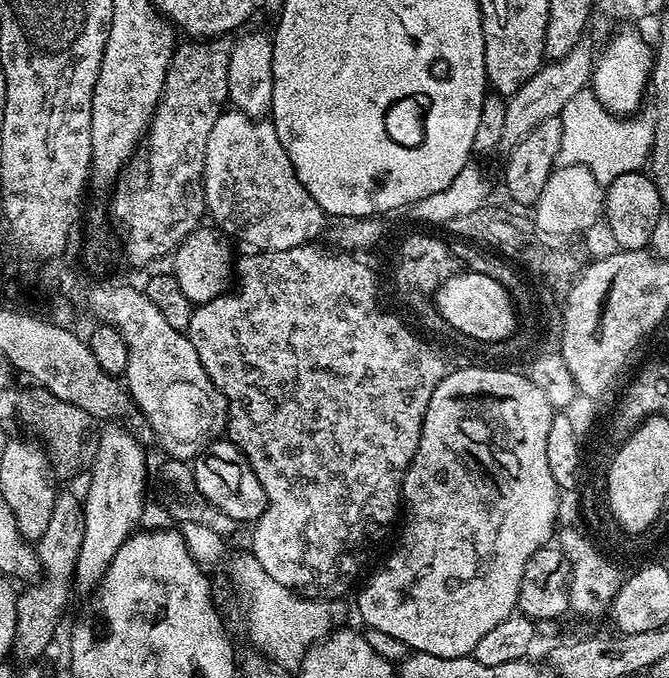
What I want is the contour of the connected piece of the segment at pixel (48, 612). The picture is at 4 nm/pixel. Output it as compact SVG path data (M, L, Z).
M61 491L53 504L53 514L50 515L46 532L34 544L42 575L35 582L29 583L25 587L29 588L25 592L21 591L16 598L16 637L12 643L12 652L18 659L26 660L22 662L36 662L34 660L51 646L52 639L56 636L56 627L68 608L68 591L71 593L74 588L73 576L82 547L83 530L84 509L81 497Z

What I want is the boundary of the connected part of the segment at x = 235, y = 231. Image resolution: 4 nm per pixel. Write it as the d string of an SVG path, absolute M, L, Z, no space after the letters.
M235 110L221 112L210 130L202 195L211 223L225 237L241 240L252 250L277 252L315 241L326 221L326 213L310 198L310 190L298 182L271 119L252 120Z

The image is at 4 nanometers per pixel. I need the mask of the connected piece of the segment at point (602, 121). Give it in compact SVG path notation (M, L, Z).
M591 90L574 94L559 114L562 122L562 146L559 163L588 167L594 178L607 186L618 174L639 172L649 163L652 154L653 117L632 114L627 118L608 112Z

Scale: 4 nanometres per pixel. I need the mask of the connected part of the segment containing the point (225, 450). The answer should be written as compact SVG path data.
M213 438L204 445L203 450L191 461L193 481L198 496L207 500L211 507L239 522L254 522L264 513L268 505L266 490L258 482L258 474L242 454L242 450L227 438Z

